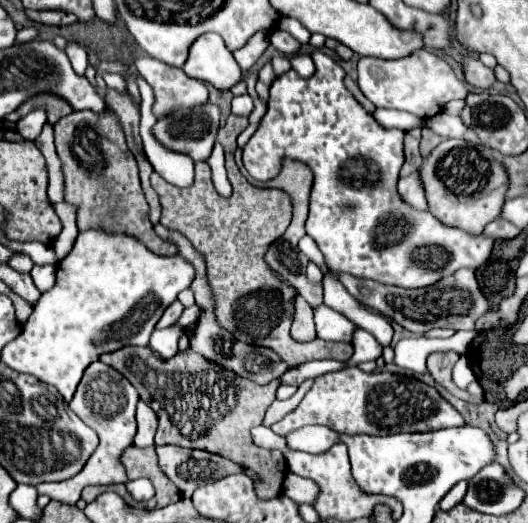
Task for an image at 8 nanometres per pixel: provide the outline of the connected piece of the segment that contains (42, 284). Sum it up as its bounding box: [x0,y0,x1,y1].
[30,264,56,292]

